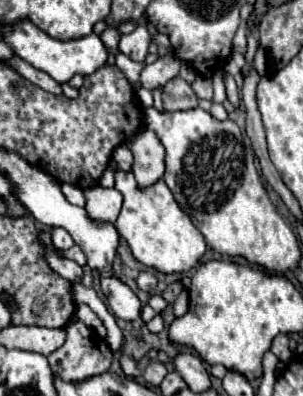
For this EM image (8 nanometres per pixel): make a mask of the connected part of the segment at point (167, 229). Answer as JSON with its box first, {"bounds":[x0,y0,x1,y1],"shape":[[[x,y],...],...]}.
{"bounds":[114,171,206,273],"shape":[[[116,171],[114,173],[114,189],[118,189],[124,197],[122,211],[114,227],[120,237],[126,239],[132,255],[144,263],[146,267],[154,267],[162,273],[180,273],[192,269],[198,259],[206,251],[206,243],[202,233],[194,227],[192,219],[178,207],[174,195],[160,179],[150,187],[138,187],[132,171]]]}

